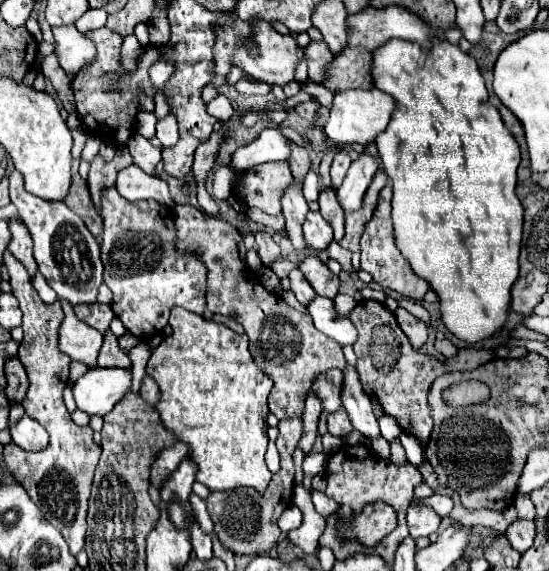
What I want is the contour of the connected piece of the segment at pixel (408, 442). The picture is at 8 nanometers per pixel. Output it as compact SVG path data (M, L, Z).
M400 435L402 447L406 449L406 457L408 461L412 461L414 467L420 467L420 463L424 461L424 455L420 451L420 443L416 443L416 439L412 439L412 435Z

